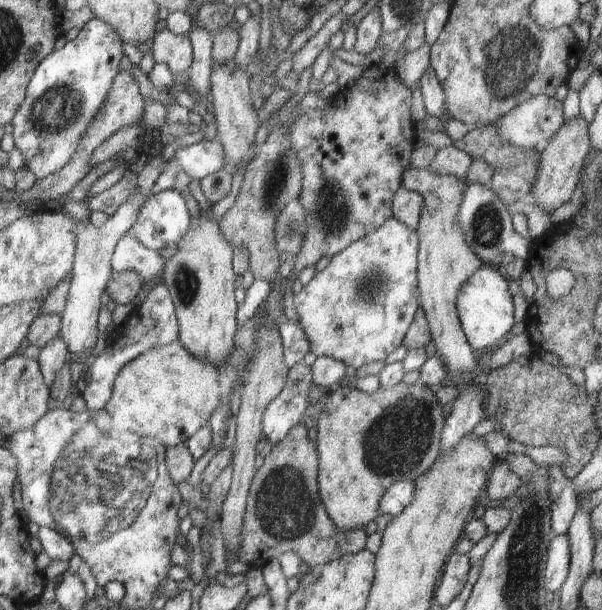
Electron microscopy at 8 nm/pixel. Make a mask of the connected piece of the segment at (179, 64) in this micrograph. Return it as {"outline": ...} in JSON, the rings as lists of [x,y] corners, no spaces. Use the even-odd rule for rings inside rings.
{"outline":[[[167,28],[155,34],[151,51],[155,63],[167,65],[176,78],[188,71],[194,60],[193,45],[191,45],[189,34],[175,35]]]}

